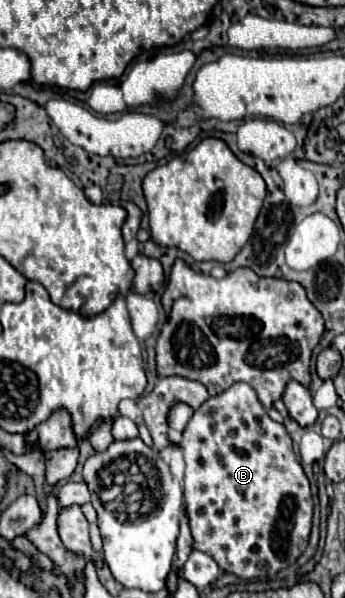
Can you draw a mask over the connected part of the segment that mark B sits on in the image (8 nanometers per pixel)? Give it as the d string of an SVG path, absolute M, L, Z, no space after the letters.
M249 383L231 385L225 393L209 397L185 427L181 451L187 463L183 489L195 549L209 553L223 571L243 579L275 575L297 561L311 533L313 499L309 481L293 453L285 427L271 421Z

